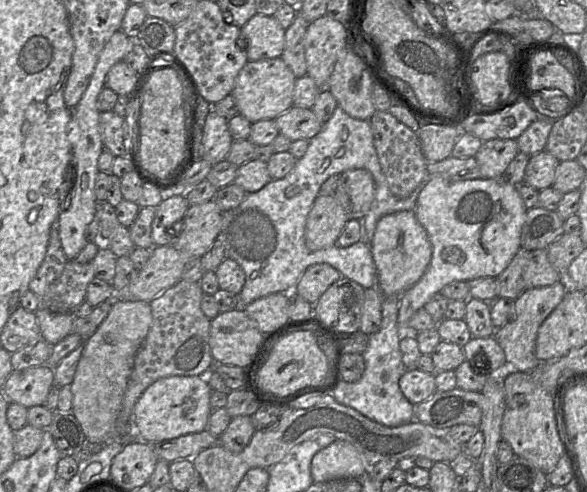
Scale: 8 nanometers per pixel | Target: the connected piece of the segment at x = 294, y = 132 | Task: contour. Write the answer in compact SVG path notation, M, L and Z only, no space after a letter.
M292 106L275 119L279 133L290 140L310 140L321 129L323 123L316 117L312 109Z

